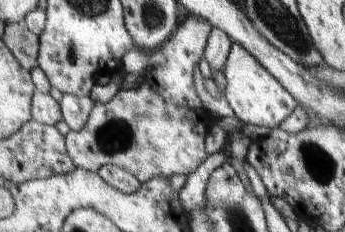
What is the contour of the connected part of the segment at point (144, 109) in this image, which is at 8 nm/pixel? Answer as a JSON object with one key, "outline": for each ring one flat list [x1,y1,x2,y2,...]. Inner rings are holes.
{"outline":[[187,19,161,51,167,62,161,68,149,68,138,88,123,89,107,104,96,103,87,126,79,132,70,130,66,135,66,145,77,167,100,172,105,165,115,165,131,171,142,183,157,177,171,178,176,174,189,176,207,160,205,138,209,134,212,116,203,108,203,100,195,88,195,66,206,53,206,44,213,26,209,20]]}

